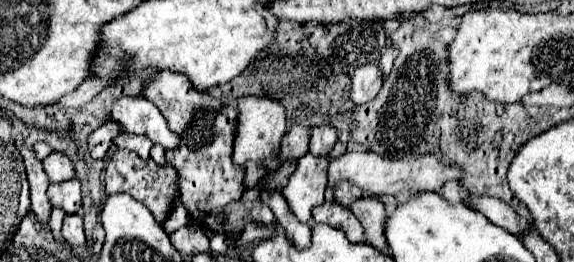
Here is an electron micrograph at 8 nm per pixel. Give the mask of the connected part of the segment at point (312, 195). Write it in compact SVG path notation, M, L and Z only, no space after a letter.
M307 153L297 161L293 175L289 175L287 185L281 189L289 207L303 223L311 223L311 209L323 203L323 193L327 187L327 167L327 157L315 157L313 153Z

